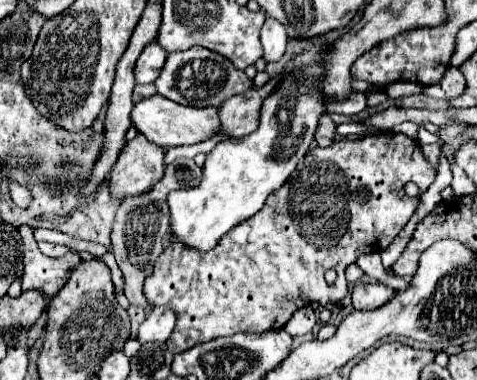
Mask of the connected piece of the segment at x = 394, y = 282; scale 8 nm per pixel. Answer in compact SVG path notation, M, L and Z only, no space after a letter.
M379 253L361 255L361 259L357 259L357 265L363 269L363 273L369 279L375 279L379 283L385 283L387 287L393 287L393 289L405 289L407 287L407 279L401 279L401 277L385 271L385 267L381 265Z

